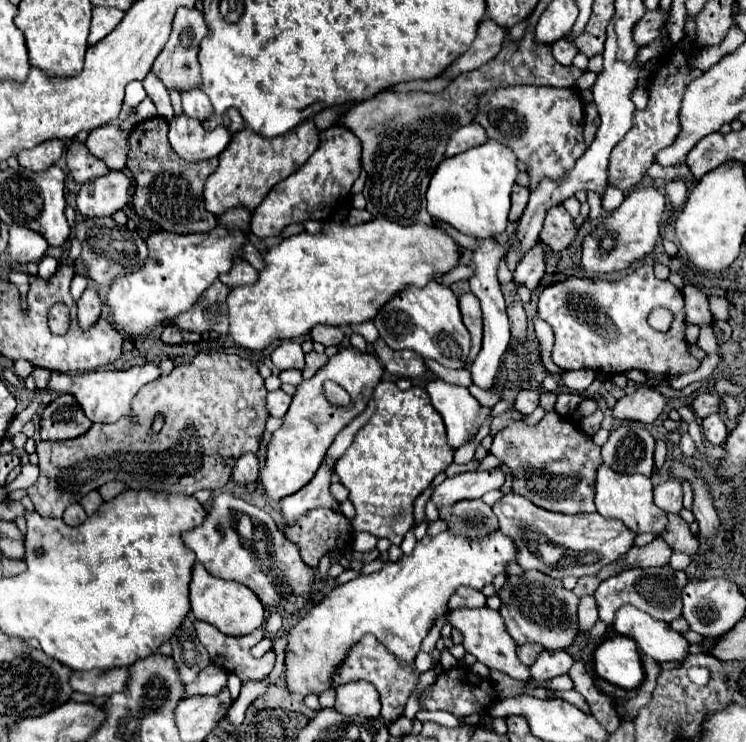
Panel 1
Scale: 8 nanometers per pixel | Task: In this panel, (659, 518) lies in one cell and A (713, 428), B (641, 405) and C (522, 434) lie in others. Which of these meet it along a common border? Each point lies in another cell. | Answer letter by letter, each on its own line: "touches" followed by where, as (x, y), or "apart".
A: apart
B: apart
C: touches (595, 488)

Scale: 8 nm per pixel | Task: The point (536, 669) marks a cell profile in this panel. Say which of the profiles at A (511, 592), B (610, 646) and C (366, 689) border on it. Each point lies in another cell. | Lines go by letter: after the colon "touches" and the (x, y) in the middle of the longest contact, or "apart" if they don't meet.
A: touches (554, 651)
B: apart
C: apart

